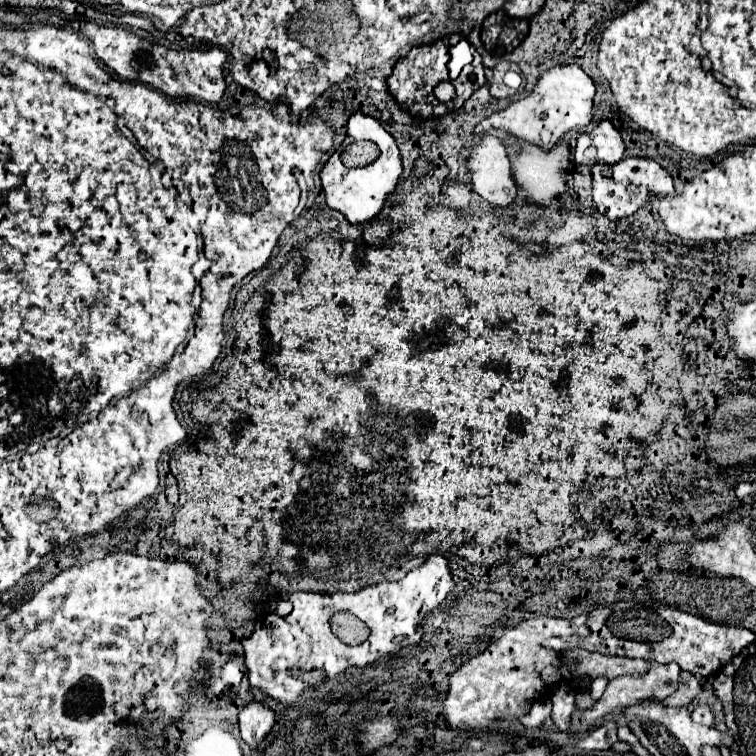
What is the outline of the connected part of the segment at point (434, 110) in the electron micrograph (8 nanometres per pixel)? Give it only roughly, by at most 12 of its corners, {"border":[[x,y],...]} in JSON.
{"border":[[448,40],[416,46],[394,66],[388,92],[412,118],[458,110],[484,76],[454,80],[458,98],[438,102],[448,80]]}

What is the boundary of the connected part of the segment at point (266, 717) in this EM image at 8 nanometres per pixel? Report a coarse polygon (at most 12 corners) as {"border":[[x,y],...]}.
{"border":[[260,702],[242,708],[242,740],[252,748],[276,724],[274,712]]}

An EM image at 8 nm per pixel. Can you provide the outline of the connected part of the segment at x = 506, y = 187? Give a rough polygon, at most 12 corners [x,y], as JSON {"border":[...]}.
{"border":[[482,136],[468,168],[472,186],[502,208],[514,204],[514,180],[506,148]]}

